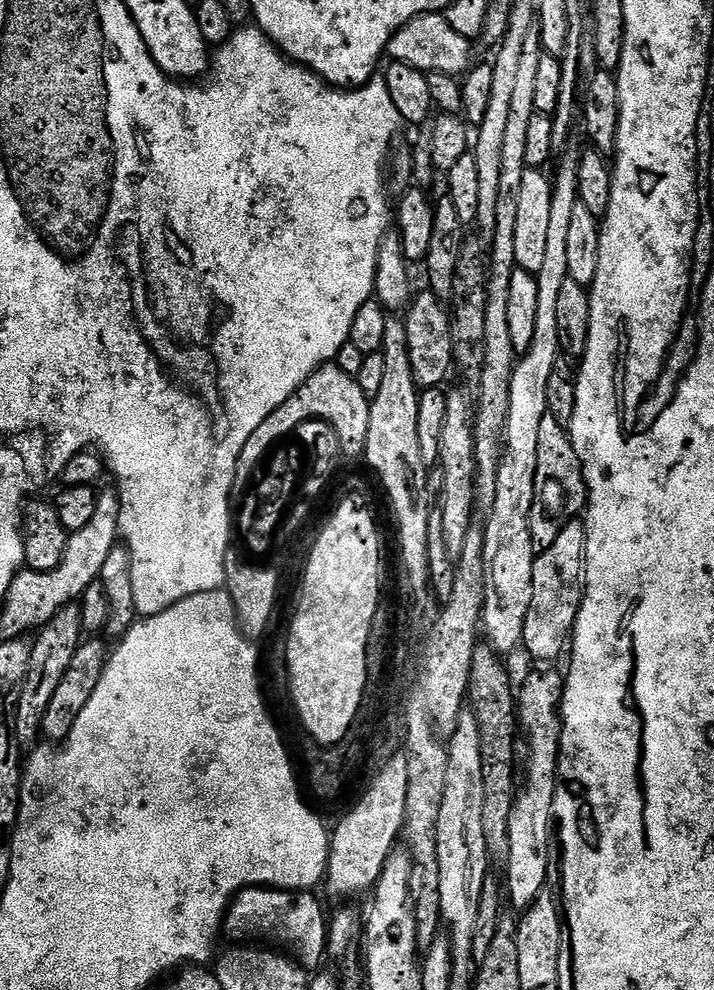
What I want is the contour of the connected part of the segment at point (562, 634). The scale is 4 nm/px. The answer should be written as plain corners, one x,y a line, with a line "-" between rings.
579,519
569,520
565,524
562,534
554,538
554,543
545,552
539,553
533,562
532,590
529,613
526,614
522,648
529,652
536,660
556,660
560,651
565,651
572,635
572,627
576,625
578,610
580,609
581,589
578,585
582,580
584,570
584,547
586,534
583,523

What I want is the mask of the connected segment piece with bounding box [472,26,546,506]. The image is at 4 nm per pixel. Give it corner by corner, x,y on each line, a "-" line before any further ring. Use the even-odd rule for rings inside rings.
534,26
526,34
526,46
522,46
522,58
516,72
516,88
510,97
510,114
502,145
502,175
498,185
498,202
494,217
494,236
490,255
486,260
488,269
488,301
486,302
486,334
484,338
484,365
480,371
478,387
480,397
474,400
472,433
476,439
476,503
490,506
494,502
502,440
510,410
510,378
516,368
518,354
510,342
510,321
506,309
510,302
510,278
517,272
514,258
514,233
518,223
518,194
522,191
522,178
529,171
526,162
526,141
530,118
537,112
534,106
534,89
538,75
538,62
546,55
540,41
540,29

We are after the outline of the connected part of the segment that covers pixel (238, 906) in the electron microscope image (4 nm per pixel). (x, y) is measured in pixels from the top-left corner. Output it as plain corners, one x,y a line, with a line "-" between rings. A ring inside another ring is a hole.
253,886
239,893
226,913
222,924
223,931
228,931
232,936
257,936
260,940
273,940
274,943
281,944
276,945
281,949
289,948
284,950
291,953
301,968
319,969
319,964
323,962
324,956
326,957
328,943
326,916
324,920
323,914
316,909
312,900
305,902
304,912
296,912
296,904
288,896
291,895
280,890
269,890
264,886

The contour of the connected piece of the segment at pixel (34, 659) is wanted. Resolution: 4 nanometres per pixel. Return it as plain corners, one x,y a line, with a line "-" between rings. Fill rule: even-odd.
76,602
60,608
58,614
54,614
54,618
50,618
50,622
46,622
35,633
31,641
30,666
26,670
16,707
17,744
32,746
37,743
36,736
41,735
42,718
46,718
46,706
50,706
50,697
62,683
66,670
70,670
70,662
74,662
74,654
79,650
84,635
84,614
81,605

